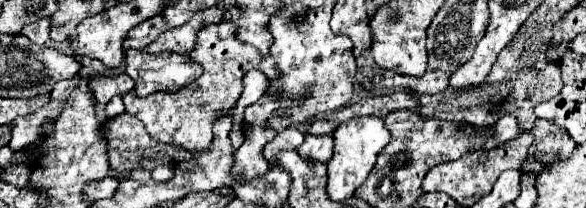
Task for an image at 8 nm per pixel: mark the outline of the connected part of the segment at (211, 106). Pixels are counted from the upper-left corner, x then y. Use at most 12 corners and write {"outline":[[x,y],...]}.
{"outline":[[231,21],[189,57],[205,75],[177,93],[123,97],[157,141],[203,151],[261,53]]}

